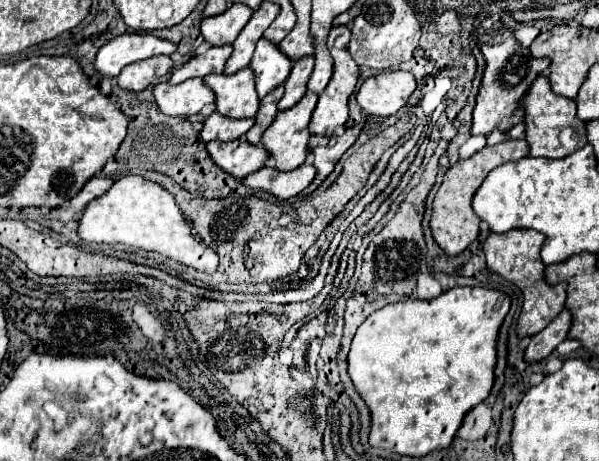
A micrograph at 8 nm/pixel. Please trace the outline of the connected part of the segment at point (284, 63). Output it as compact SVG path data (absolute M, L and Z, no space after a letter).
M259 39L255 55L251 59L251 69L255 71L255 83L257 83L259 97L279 87L287 79L291 67L293 67L291 59L279 49L277 43Z

